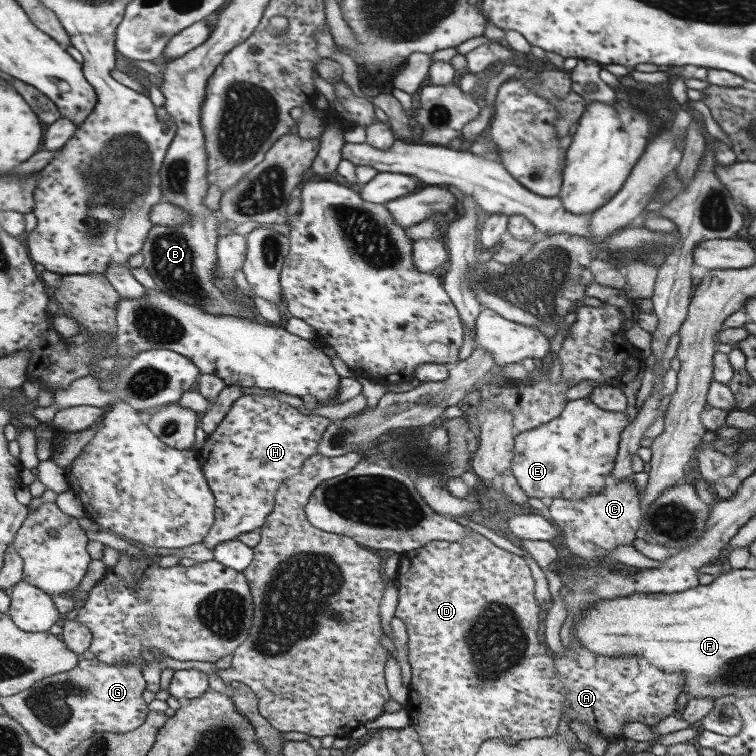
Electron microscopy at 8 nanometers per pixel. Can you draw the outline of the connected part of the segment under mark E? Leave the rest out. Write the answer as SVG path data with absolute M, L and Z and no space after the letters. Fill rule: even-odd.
M589 397L567 400L562 414L549 423L517 433L514 436L513 457L510 469L517 484L527 497L539 498L545 502L552 498L581 499L601 491L612 478L614 460L618 454L619 433L628 423L624 412L609 412L599 408Z

